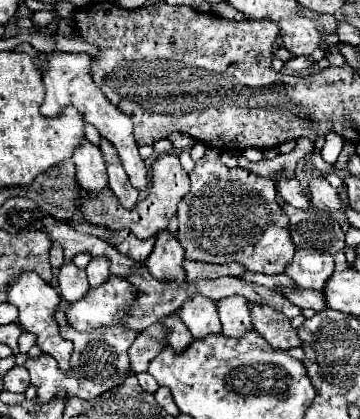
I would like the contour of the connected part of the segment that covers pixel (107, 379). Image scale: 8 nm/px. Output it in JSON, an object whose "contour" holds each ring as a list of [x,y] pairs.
{"contour":[[[64,325],[62,331],[66,331],[66,339],[74,343],[70,371],[60,371],[58,363],[48,353],[40,353],[38,357],[28,359],[24,365],[30,373],[32,385],[36,387],[36,397],[40,399],[40,403],[52,401],[58,397],[92,399],[118,387],[130,375],[128,347],[138,337],[136,331],[130,331],[118,325],[114,325],[114,329],[94,329],[94,333],[78,333],[74,327]]]}

